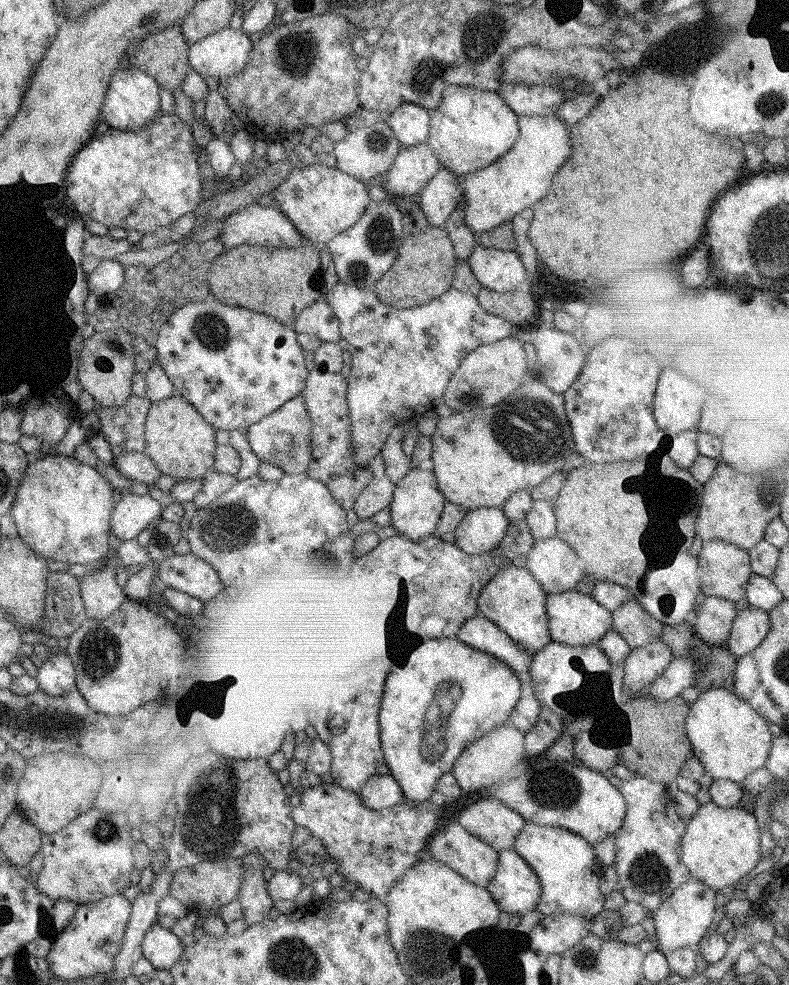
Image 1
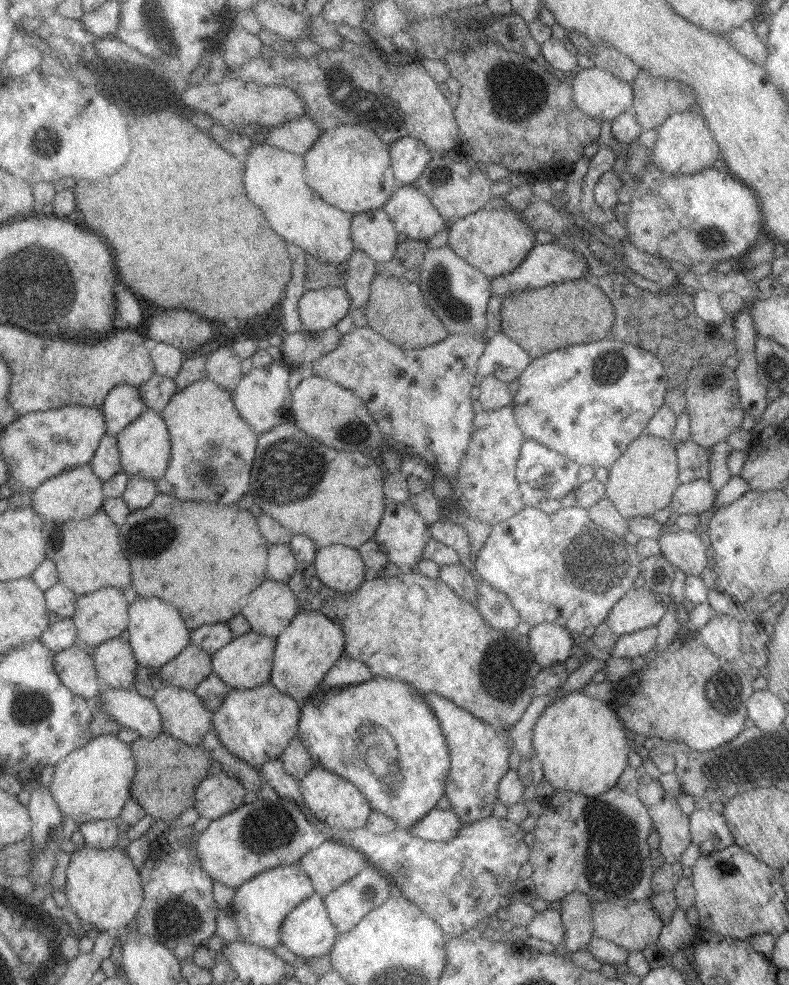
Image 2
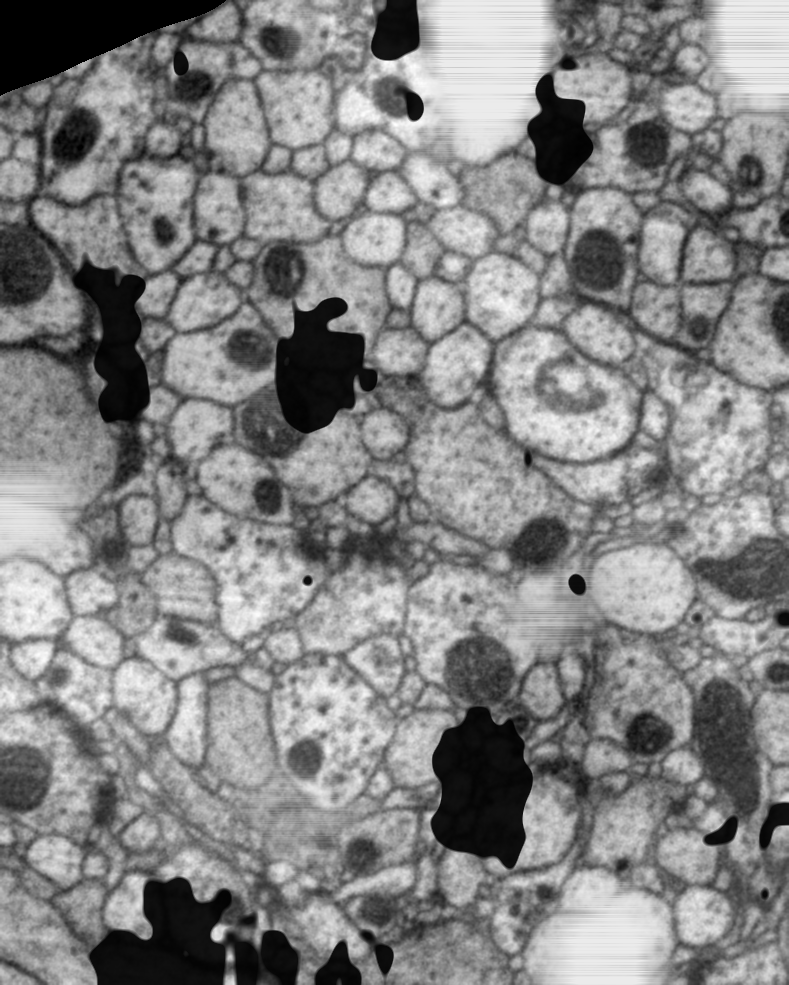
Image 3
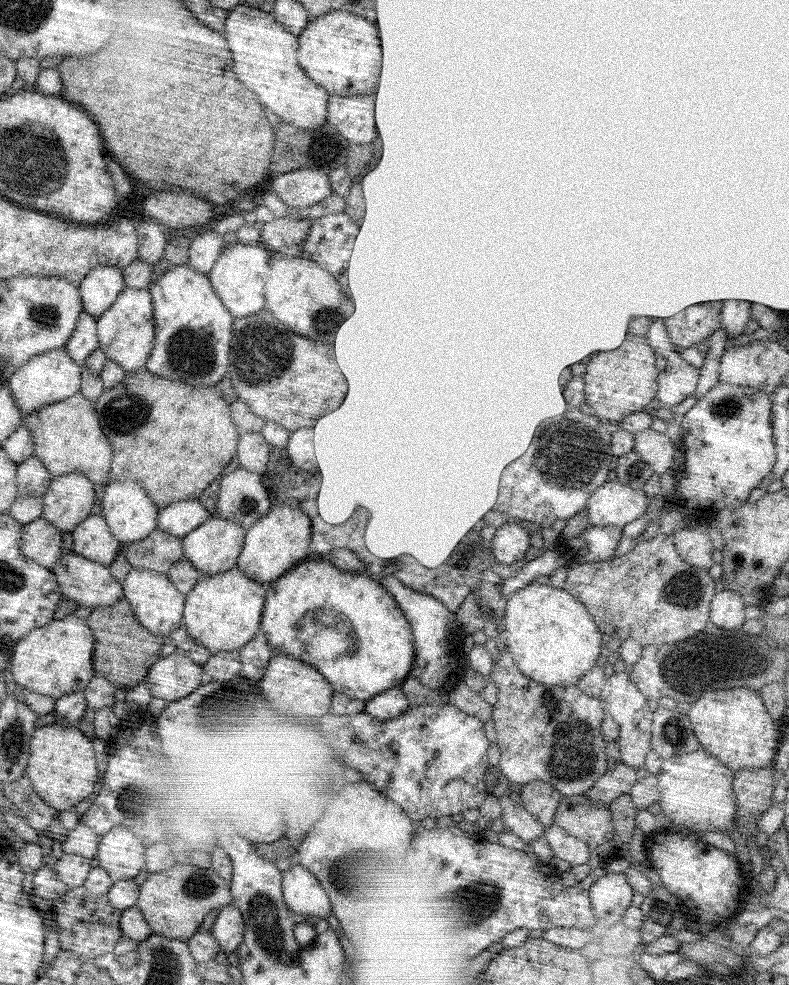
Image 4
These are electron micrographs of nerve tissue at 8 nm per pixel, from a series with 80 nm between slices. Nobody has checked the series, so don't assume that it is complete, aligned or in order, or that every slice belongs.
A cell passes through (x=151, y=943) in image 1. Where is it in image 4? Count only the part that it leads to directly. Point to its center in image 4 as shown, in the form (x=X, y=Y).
(x=611, y=896)

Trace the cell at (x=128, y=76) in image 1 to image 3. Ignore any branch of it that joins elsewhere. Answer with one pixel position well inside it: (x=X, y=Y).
(x=134, y=911)

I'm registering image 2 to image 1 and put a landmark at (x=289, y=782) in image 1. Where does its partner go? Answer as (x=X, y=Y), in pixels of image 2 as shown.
(x=535, y=818)

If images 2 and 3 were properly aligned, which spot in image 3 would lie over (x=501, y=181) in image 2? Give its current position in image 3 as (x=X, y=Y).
(x=91, y=733)

